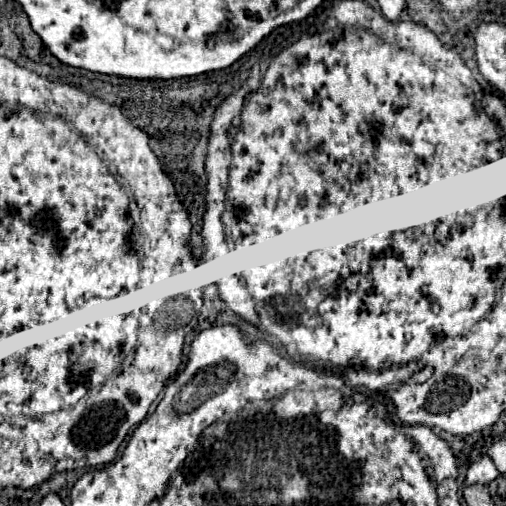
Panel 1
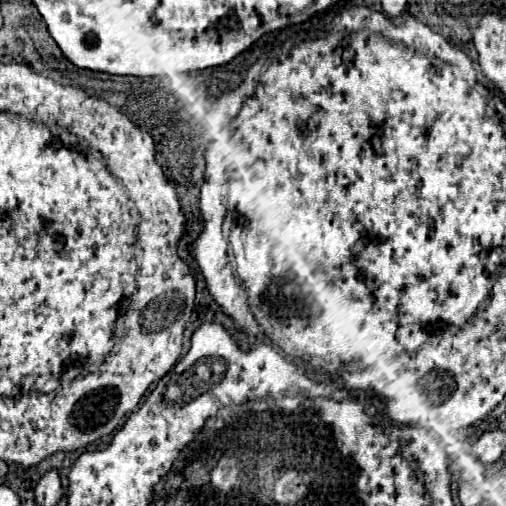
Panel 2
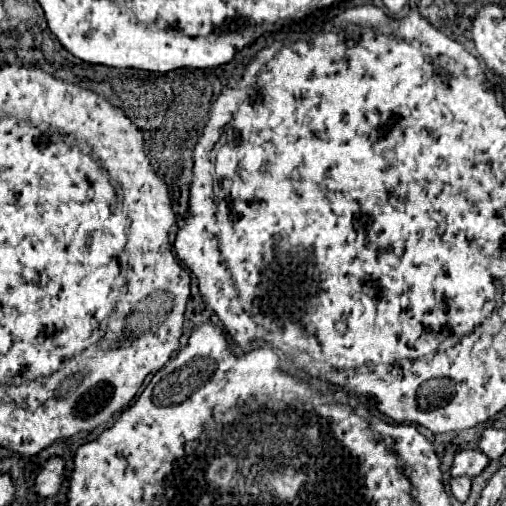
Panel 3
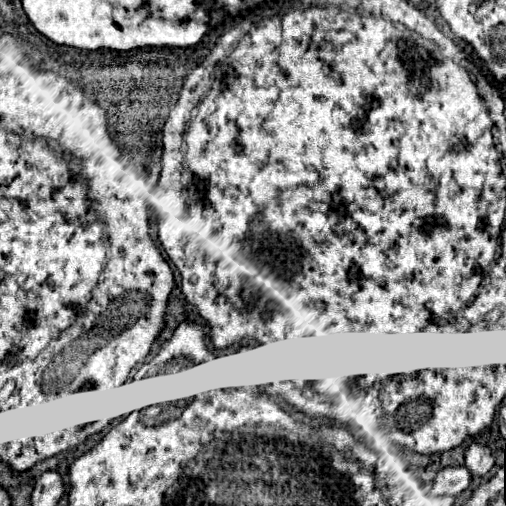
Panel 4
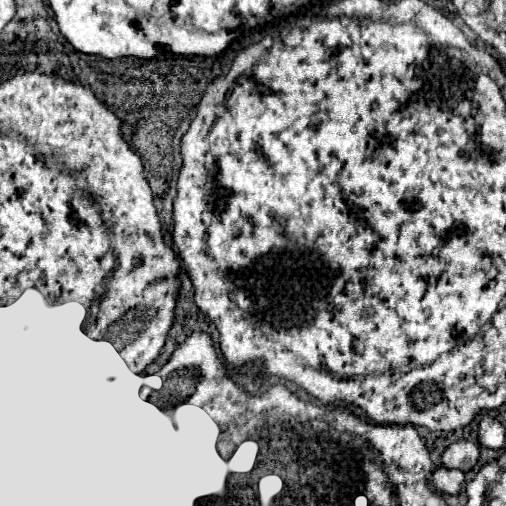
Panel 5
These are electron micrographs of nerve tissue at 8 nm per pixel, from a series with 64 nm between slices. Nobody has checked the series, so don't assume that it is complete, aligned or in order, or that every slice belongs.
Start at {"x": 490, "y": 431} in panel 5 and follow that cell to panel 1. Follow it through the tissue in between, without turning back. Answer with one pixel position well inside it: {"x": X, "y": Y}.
{"x": 505, "y": 453}

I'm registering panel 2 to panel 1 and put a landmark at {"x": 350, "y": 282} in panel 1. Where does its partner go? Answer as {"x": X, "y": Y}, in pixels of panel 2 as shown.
{"x": 340, "y": 265}

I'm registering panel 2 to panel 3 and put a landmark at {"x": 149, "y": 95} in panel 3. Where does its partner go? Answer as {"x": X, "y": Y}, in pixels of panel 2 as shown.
{"x": 153, "y": 98}

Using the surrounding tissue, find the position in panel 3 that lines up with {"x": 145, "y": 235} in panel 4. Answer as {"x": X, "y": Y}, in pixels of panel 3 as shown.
{"x": 162, "y": 242}

